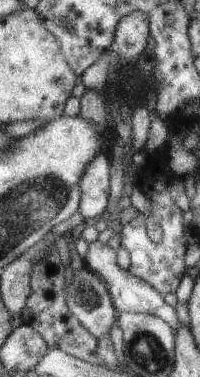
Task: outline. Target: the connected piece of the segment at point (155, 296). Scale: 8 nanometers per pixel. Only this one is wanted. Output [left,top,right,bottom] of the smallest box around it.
[83,240,179,331]

